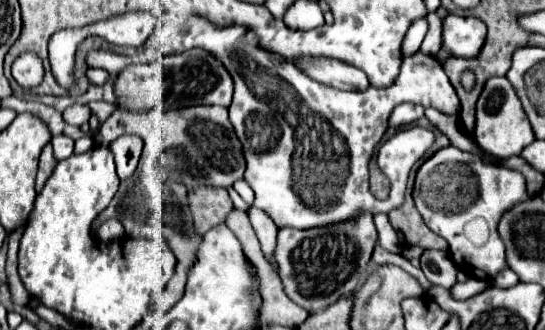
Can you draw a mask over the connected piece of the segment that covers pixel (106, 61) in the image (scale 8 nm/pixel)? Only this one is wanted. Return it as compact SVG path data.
M91 50L91 52L87 52L85 62L87 62L87 66L103 68L109 74L117 74L117 70L133 64L135 60L131 56L123 56L123 54L111 52L111 50Z

